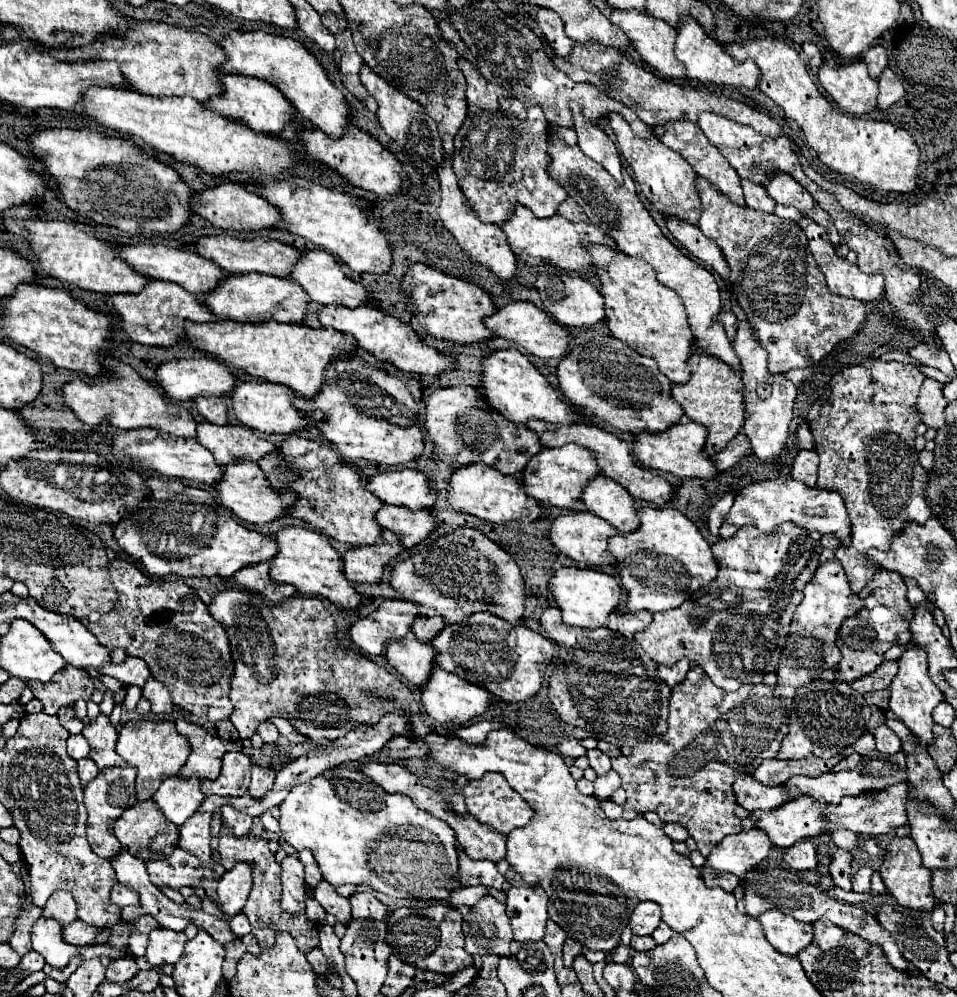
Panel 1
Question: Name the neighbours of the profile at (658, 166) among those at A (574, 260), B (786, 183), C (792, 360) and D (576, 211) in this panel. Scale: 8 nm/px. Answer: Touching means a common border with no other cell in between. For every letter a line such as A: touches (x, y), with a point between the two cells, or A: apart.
A: apart
B: apart
C: touches (699, 200)
D: apart

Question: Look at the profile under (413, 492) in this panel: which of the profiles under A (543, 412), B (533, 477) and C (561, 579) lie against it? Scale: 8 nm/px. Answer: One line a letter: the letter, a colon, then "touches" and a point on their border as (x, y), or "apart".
A: apart
B: apart
C: apart

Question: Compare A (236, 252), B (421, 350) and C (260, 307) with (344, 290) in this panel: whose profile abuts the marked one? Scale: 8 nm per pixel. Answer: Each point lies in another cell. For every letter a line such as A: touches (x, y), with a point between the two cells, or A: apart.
A: touches (293, 263)
B: touches (342, 305)
C: touches (301, 288)

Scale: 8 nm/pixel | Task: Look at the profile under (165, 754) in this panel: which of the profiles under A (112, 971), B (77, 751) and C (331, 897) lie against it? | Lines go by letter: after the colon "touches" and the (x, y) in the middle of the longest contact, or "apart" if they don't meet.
A: apart
B: apart
C: apart

